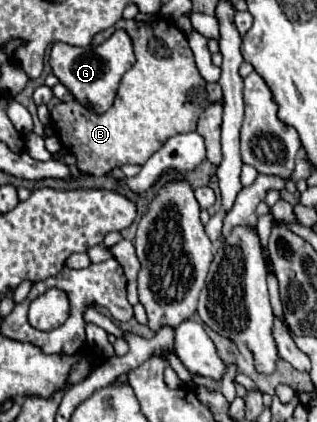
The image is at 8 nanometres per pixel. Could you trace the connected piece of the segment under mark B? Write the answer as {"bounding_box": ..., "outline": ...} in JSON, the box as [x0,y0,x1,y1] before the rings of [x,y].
{"bounding_box":[50,20,222,176],"outline":[[[120,20],[110,30],[92,38],[92,46],[106,42],[116,30],[126,30],[132,38],[136,62],[122,76],[114,104],[104,114],[94,114],[78,100],[60,100],[50,116],[62,146],[76,156],[78,170],[92,176],[104,176],[124,164],[144,164],[158,146],[170,136],[196,130],[198,116],[210,102],[220,100],[222,92],[216,82],[206,82],[194,64],[188,38],[170,22],[144,26],[134,20]]]}

